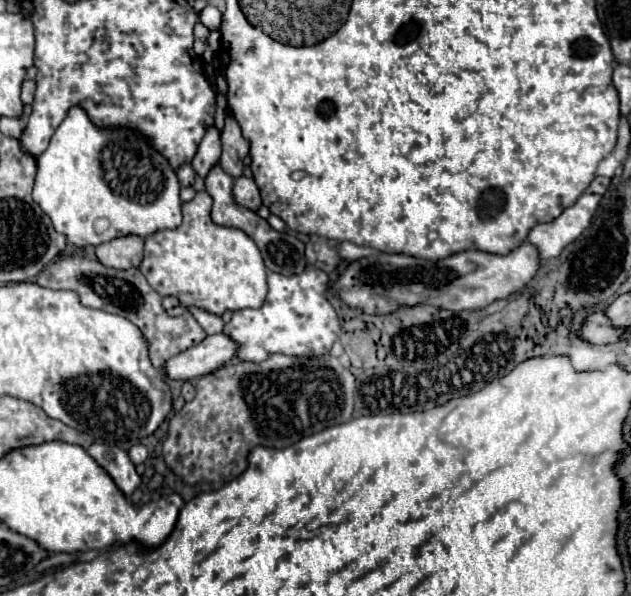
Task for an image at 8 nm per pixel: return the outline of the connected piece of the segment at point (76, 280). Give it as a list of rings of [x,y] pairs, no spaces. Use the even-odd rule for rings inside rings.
[[[61,256],[37,276],[37,284],[51,290],[75,290],[81,296],[83,306],[99,308],[131,320],[145,336],[149,344],[149,358],[155,368],[161,368],[161,364],[171,356],[197,346],[207,336],[189,310],[185,310],[181,316],[169,316],[163,308],[163,296],[147,284],[139,268],[115,270],[103,266],[99,260],[87,260],[83,256]]]

